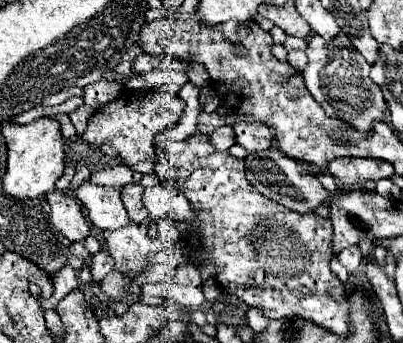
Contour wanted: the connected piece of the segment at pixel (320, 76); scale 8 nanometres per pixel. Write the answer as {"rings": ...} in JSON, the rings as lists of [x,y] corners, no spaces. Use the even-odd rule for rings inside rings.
{"rings":[[[313,35],[309,39],[307,57],[309,65],[303,71],[303,79],[307,73],[305,85],[309,87],[309,93],[315,97],[315,101],[325,109],[327,117],[341,119],[361,133],[373,131],[373,123],[385,119],[387,101],[381,89],[369,77],[371,65],[353,47],[353,43],[349,43],[347,35],[339,35],[337,39],[333,39],[333,43],[325,43],[325,39]]]}

